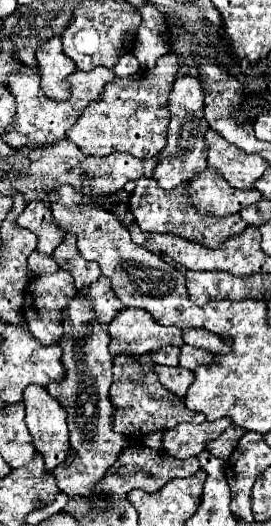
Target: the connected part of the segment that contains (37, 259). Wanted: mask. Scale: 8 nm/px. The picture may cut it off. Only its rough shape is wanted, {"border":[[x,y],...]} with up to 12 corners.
{"border":[[34,251],[29,273],[53,273],[59,269],[52,256]]}

